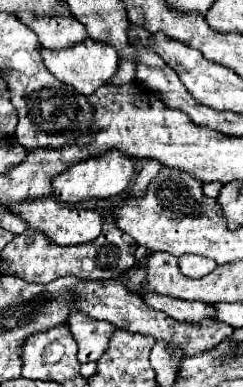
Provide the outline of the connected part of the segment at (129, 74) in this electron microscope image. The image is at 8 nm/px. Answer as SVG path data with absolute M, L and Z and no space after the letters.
M119 61L119 71L117 75L111 79L111 83L127 83L127 81L133 81L133 63L125 63L125 61Z

